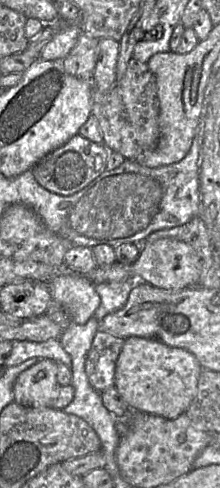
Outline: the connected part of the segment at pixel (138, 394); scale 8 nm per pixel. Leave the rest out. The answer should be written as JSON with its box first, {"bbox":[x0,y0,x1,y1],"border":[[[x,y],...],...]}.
{"bbox":[114,336,201,419],"border":[[[131,336],[124,339],[118,355],[114,387],[130,410],[174,419],[186,412],[195,397],[201,370],[197,358],[186,349],[156,339]]]}

